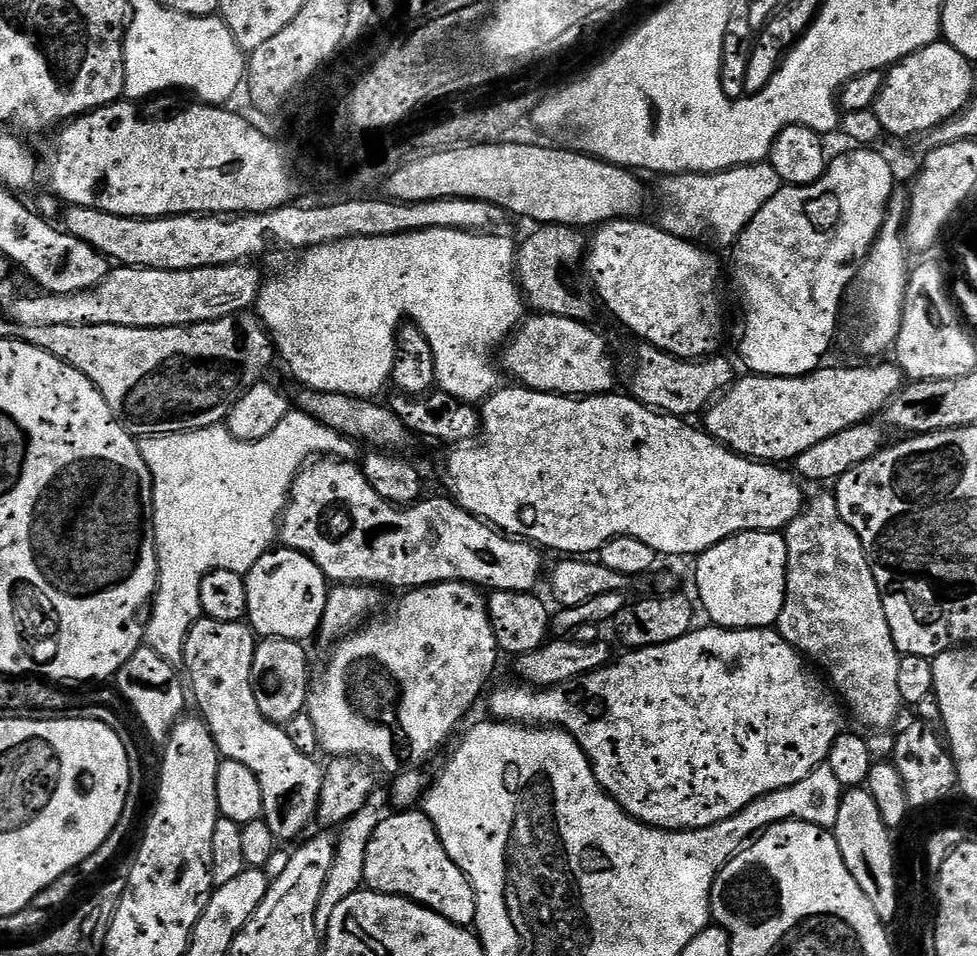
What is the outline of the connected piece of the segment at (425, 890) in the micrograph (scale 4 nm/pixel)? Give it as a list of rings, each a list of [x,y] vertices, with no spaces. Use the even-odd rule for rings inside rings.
[[[402,810],[391,814],[371,835],[366,848],[363,885],[369,891],[404,896],[460,927],[471,927],[477,914],[477,898],[472,884],[465,872],[446,854],[428,816],[422,810]]]

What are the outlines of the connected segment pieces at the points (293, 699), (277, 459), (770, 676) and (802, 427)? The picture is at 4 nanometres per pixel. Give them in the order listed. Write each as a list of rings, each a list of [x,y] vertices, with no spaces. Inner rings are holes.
[[[269,636],[261,639],[254,650],[254,702],[258,702],[258,710],[262,710],[267,720],[281,726],[287,725],[290,718],[308,707],[310,675],[308,676],[308,652],[304,648],[307,647],[299,640]]]
[[[205,426],[182,432],[148,434],[145,435],[148,436],[145,440],[141,439],[139,441],[140,453],[152,475],[152,525],[156,531],[156,561],[160,567],[156,582],[156,595],[150,604],[152,617],[149,620],[147,617],[146,620],[146,644],[147,647],[154,649],[158,654],[162,654],[162,658],[166,658],[166,662],[170,662],[178,670],[184,667],[184,643],[188,637],[188,631],[192,629],[192,625],[201,619],[202,616],[200,611],[200,579],[207,572],[212,572],[216,568],[234,570],[235,572],[246,574],[254,566],[254,562],[258,562],[258,558],[262,558],[262,554],[269,551],[277,543],[278,521],[284,514],[284,507],[288,505],[288,494],[292,491],[292,484],[296,481],[296,476],[299,474],[300,469],[304,467],[306,461],[319,457],[321,454],[328,458],[353,459],[353,441],[349,437],[341,436],[339,432],[331,430],[319,430],[320,432],[284,431],[271,432],[269,436],[261,440],[239,440],[231,436],[226,430],[213,430],[211,427]]]
[[[697,627],[682,638],[678,638],[674,642],[666,642],[662,646],[625,651],[623,653],[625,656],[621,660],[613,659],[596,672],[579,676],[570,682],[562,682],[553,688],[532,691],[527,687],[519,686],[520,688],[514,689],[512,692],[512,688],[508,684],[502,685],[501,688],[494,689],[495,687],[493,687],[491,689],[492,697],[490,697],[491,692],[487,697],[487,700],[489,699],[488,708],[496,715],[493,717],[497,721],[508,722],[513,719],[512,700],[516,704],[532,704],[532,716],[536,719],[533,721],[544,726],[559,726],[563,731],[569,732],[578,742],[580,749],[588,755],[594,774],[605,792],[610,793],[635,820],[640,820],[652,828],[664,828],[668,832],[687,832],[690,828],[709,828],[738,814],[746,806],[750,806],[750,802],[754,802],[774,790],[782,790],[802,782],[802,778],[806,778],[814,769],[825,763],[830,754],[830,746],[834,746],[834,742],[840,737],[842,731],[842,725],[840,725],[842,708],[833,689],[823,679],[820,681],[811,672],[813,669],[806,663],[805,657],[788,645],[780,637],[779,631],[772,628],[707,627]]]
[[[872,362],[869,368],[828,368],[829,366],[821,366],[814,372],[808,373],[806,376],[759,376],[757,374],[744,374],[744,377],[737,379],[719,398],[712,401],[708,405],[706,411],[703,413],[702,423],[703,431],[712,436],[719,444],[725,444],[731,452],[736,452],[740,456],[746,456],[749,460],[758,460],[775,464],[777,466],[783,465],[783,460],[788,462],[795,461],[796,457],[801,456],[806,450],[810,450],[810,446],[814,446],[818,442],[822,442],[826,438],[830,438],[834,434],[838,434],[847,428],[853,428],[855,424],[863,424],[873,419],[872,415],[881,413],[888,404],[888,401],[904,387],[906,377],[900,371],[900,365],[895,362],[889,364],[876,364],[880,362]]]

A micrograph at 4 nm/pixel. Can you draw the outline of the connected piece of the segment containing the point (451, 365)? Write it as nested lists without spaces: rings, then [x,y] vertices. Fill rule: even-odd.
[[[427,228],[421,232],[403,232],[397,236],[356,236],[352,240],[336,240],[333,244],[318,244],[307,249],[301,255],[304,257],[293,268],[286,269],[281,276],[276,276],[273,280],[263,281],[260,294],[256,298],[254,312],[260,323],[267,328],[269,336],[272,337],[279,359],[281,356],[296,371],[297,378],[302,383],[309,384],[307,386],[309,389],[321,388],[326,392],[340,392],[343,396],[353,398],[379,397],[376,395],[383,390],[384,383],[387,385],[392,378],[392,367],[396,361],[396,329],[405,323],[407,318],[426,334],[426,340],[430,342],[430,350],[434,350],[436,384],[439,391],[449,392],[450,395],[465,402],[483,402],[502,384],[501,369],[498,364],[498,369],[496,369],[496,364],[492,361],[492,351],[496,347],[499,349],[509,339],[510,334],[516,331],[525,315],[524,308],[526,309],[514,271],[517,245],[514,240],[512,244],[508,236],[496,235],[500,234],[485,234],[480,230],[463,228]]]

